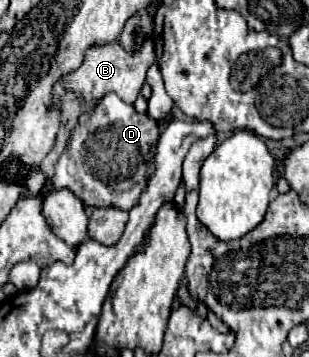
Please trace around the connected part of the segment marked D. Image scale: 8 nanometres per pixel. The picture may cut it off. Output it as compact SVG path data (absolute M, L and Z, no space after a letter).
M107 94L97 108L81 114L77 128L59 162L55 164L53 186L69 188L87 206L117 206L129 210L137 204L149 172L161 128L147 116L137 114L117 94Z

